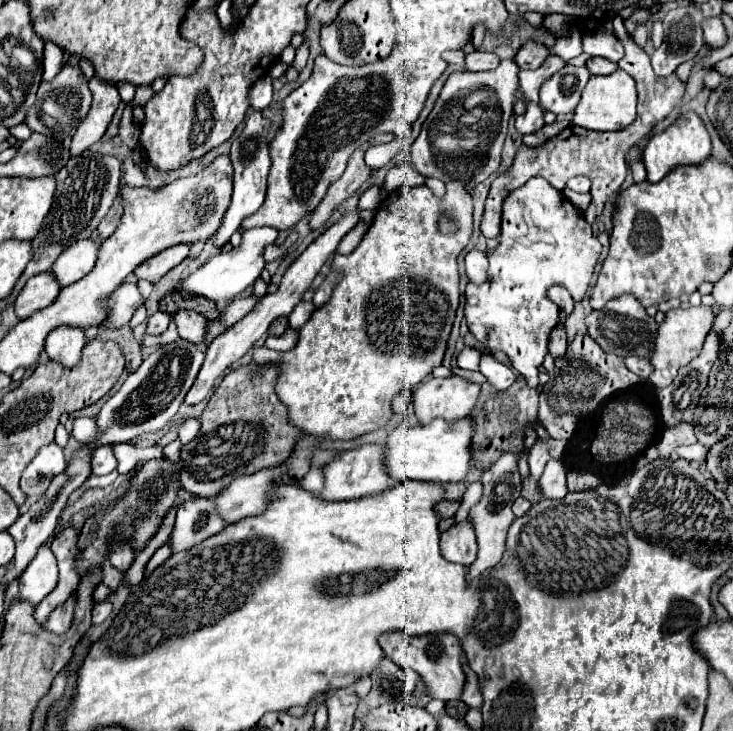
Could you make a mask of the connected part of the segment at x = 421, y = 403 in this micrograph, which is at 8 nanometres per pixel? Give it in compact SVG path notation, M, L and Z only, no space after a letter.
M458 375L446 379L428 379L414 391L416 417L422 425L436 417L454 421L474 411L480 397L480 385L470 383Z

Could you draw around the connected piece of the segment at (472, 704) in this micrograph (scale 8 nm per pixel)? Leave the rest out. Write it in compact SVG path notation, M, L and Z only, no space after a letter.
M464 661L464 667L466 667L466 689L462 691L462 701L470 707L470 709L480 709L482 707L482 695L480 695L480 685L478 685L478 677L476 673L468 667L468 663Z

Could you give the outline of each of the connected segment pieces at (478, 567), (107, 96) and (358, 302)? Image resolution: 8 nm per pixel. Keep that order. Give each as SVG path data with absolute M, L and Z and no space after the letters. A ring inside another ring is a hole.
M502 451L500 457L482 473L482 483L484 483L484 497L468 513L468 517L472 519L472 523L476 527L476 537L478 537L478 557L470 565L470 573L468 573L470 579L484 573L486 569L492 569L502 559L502 553L506 549L504 547L506 533L508 533L510 523L514 521L512 503L520 497L520 491L522 491L522 475L518 471L518 455L514 451Z
M92 77L88 87L92 91L92 107L72 137L70 157L78 157L90 145L102 139L120 105L120 95L114 85L104 85L102 81L96 81L96 77Z
M450 181L442 199L438 199L426 185L396 189L382 201L380 211L362 237L352 255L336 255L332 269L344 273L326 305L314 311L308 323L298 333L300 341L290 351L272 351L256 347L252 361L278 363L282 375L276 383L280 401L288 407L288 417L304 433L326 439L354 439L364 433L384 427L392 419L392 401L404 391L420 385L424 377L442 365L448 335L456 317L460 299L458 255L472 239L472 197L460 181ZM446 211L458 221L456 237L444 237L438 231L438 217Z

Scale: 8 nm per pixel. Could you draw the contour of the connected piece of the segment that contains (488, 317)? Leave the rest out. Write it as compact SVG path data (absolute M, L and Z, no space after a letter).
M542 177L530 179L520 189L512 191L510 197L506 197L502 207L502 233L498 237L500 245L494 251L488 251L488 281L484 285L466 285L466 323L472 335L486 347L496 349L508 355L512 361L512 367L526 377L528 387L538 387L538 373L544 363L544 357L548 355L548 337L550 331L558 325L560 307L552 303L546 295L550 285L562 285L570 291L572 299L580 303L586 297L594 265L598 261L598 255L602 251L600 241L594 237L590 223L584 219L584 215L556 189L550 187L550 183Z

